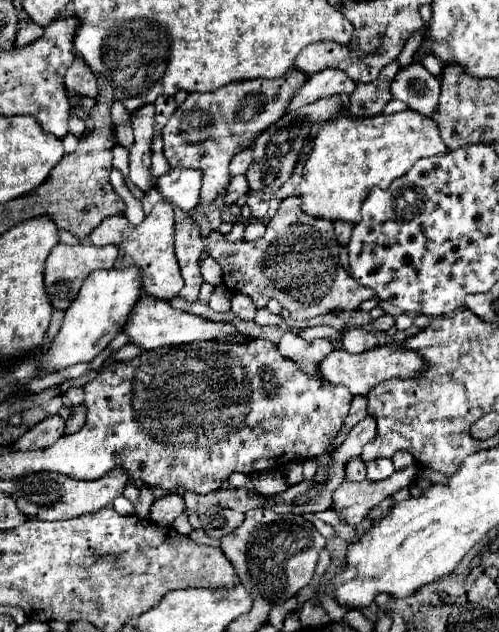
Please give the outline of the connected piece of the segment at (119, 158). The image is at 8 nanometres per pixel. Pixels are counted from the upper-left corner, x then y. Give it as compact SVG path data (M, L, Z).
M114 140L112 156L114 156L114 160L112 160L114 168L118 168L124 176L128 176L128 150L126 150L126 148L122 148L118 140Z

